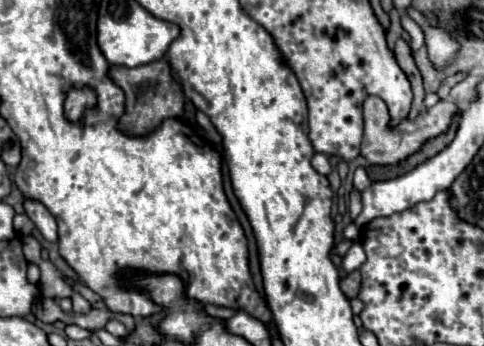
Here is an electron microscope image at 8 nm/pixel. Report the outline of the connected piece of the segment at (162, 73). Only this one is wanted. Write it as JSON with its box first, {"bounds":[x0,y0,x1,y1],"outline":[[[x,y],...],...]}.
{"bounds":[110,60,184,134],"outline":[[[166,60],[152,62],[150,66],[136,68],[118,68],[110,70],[110,76],[122,90],[126,92],[126,114],[122,116],[120,128],[128,134],[146,134],[160,126],[166,118],[182,118],[184,116],[184,94],[180,84],[172,78],[172,68]]]}

